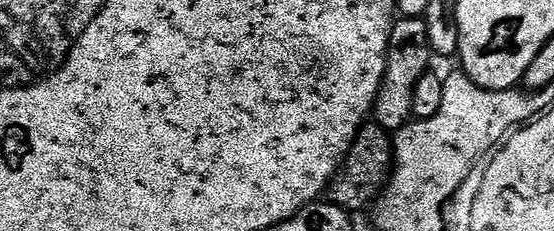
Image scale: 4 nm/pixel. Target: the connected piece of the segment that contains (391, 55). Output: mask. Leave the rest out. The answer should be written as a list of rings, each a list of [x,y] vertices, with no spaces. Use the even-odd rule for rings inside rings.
[[[399,17],[391,25],[391,45],[387,49],[387,68],[381,81],[381,89],[375,98],[374,122],[389,132],[397,132],[412,122],[413,89],[426,71],[432,70],[433,52],[429,45],[429,33],[421,17]]]

